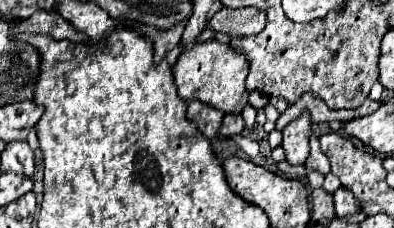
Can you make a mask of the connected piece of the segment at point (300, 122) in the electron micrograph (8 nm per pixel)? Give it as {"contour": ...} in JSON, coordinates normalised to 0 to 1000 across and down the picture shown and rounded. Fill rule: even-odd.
{"contour":[[[766,496],[756,522],[746,522],[741,539],[731,539],[716,583],[721,583],[721,618],[716,645],[726,662],[726,697],[741,724],[772,724],[787,671],[782,645],[782,601],[792,575],[792,522],[782,496]]]}

